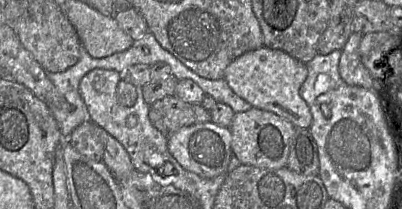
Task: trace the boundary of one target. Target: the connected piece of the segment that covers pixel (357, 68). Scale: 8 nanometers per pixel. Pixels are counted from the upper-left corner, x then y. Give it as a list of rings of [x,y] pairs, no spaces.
[[[353,32],[341,50],[338,70],[343,81],[350,86],[372,89],[376,81],[361,61],[359,46],[364,34]]]

